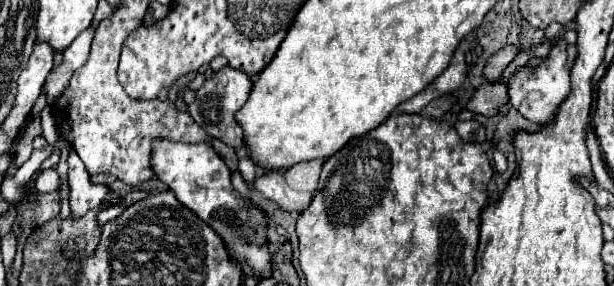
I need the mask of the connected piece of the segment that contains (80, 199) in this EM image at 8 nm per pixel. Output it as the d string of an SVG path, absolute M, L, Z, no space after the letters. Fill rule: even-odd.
M73 150L69 152L67 164L69 164L69 188L71 188L71 194L69 194L71 218L79 220L89 210L97 210L99 204L111 192L111 188L91 184L89 176L87 176L87 170L83 168L83 162L79 160L79 156Z

